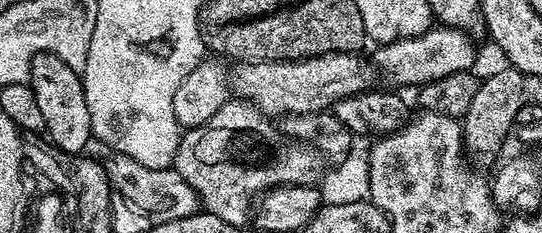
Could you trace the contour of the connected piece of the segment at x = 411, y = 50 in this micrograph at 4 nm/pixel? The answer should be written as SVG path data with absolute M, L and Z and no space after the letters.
M442 26L432 27L421 36L394 40L392 44L376 47L373 63L380 73L383 72L395 84L412 84L418 86L429 80L445 78L445 74L465 72L474 69L475 44L468 33L459 32L455 28Z

